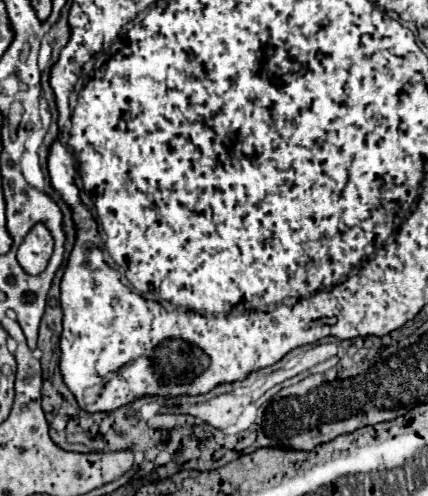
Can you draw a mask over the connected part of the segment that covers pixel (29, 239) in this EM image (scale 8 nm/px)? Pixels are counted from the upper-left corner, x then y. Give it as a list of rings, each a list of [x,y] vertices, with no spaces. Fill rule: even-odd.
[[[36,224],[18,248],[20,266],[32,276],[44,272],[44,268],[48,266],[48,260],[52,256],[52,246],[54,246],[54,240],[52,240],[50,232],[46,230],[46,226]]]

